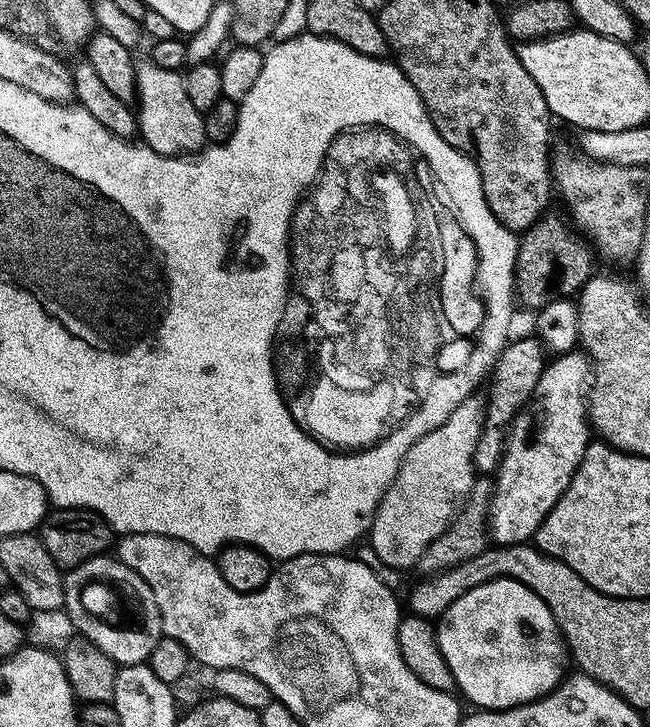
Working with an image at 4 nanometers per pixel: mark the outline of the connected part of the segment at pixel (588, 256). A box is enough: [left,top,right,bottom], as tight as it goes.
[514,210,594,312]

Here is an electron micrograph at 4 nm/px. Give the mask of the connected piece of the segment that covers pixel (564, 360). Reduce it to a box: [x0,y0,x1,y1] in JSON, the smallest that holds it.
[488,350,590,546]

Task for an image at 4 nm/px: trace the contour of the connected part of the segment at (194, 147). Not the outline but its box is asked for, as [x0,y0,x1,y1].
[136,58,208,156]

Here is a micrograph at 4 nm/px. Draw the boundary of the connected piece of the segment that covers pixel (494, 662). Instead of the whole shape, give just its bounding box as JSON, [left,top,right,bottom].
[436,580,566,710]

